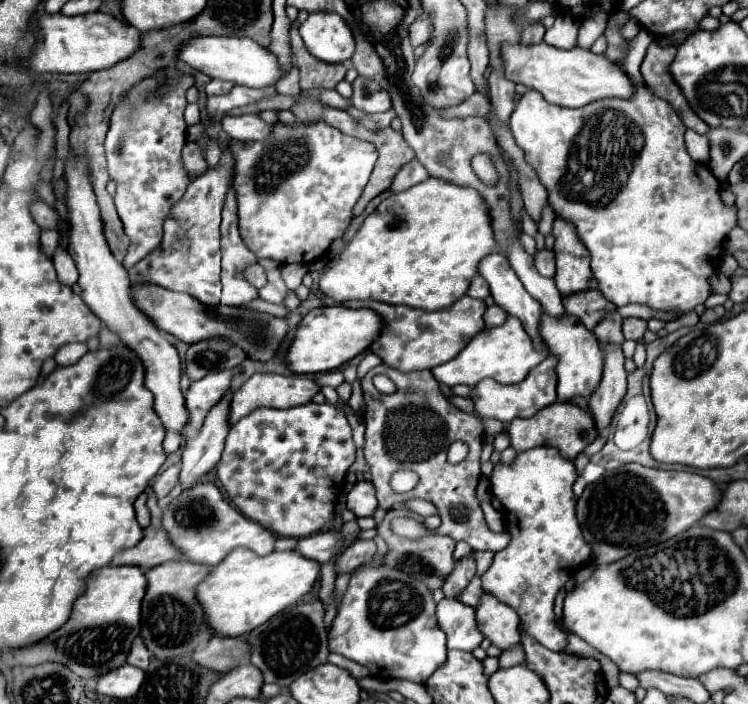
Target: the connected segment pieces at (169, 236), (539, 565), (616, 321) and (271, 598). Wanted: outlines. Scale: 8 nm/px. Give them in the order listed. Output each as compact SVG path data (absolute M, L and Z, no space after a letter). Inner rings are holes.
M231 147L221 151L221 159L215 167L211 167L201 177L193 179L179 199L177 207L173 207L171 217L165 221L165 237L163 243L151 251L145 259L141 259L129 271L131 283L155 283L169 291L191 293L197 301L205 305L219 305L221 299L221 255L219 255L219 223L221 209L225 203L225 195L231 189L235 173L235 157Z
M535 447L531 451L523 451L515 457L513 465L497 463L493 469L493 477L491 477L491 493L503 503L507 511L505 523L507 523L507 533L511 535L511 541L503 551L495 553L493 565L481 575L483 589L491 591L503 603L509 603L521 617L523 629L551 651L563 651L567 645L565 633L555 623L555 613L553 613L555 595L565 585L565 581L575 569L571 561L589 561L591 557L591 545L583 539L581 527L575 517L577 499L573 497L573 491L571 491L575 479L577 475L575 475L573 461L561 459L561 455L557 455L553 447L551 449Z
M617 311L611 313L611 315L607 315L607 317L593 329L597 341L599 341L601 345L605 345L605 343L623 345L625 339L623 339L623 333L621 333L621 321L623 321L623 317L621 317Z
M235 549L195 587L195 599L199 601L205 613L205 623L213 635L239 637L263 625L285 607L297 603L307 591L311 591L317 575L319 565L311 559L299 557L297 551L259 557L253 551Z

